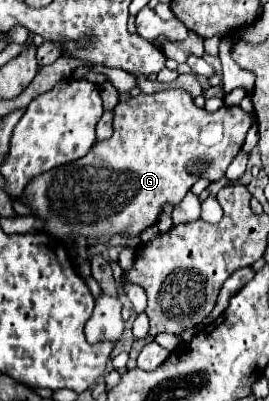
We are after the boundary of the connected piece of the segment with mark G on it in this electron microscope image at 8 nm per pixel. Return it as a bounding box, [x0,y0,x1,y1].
[23,89,253,240]

